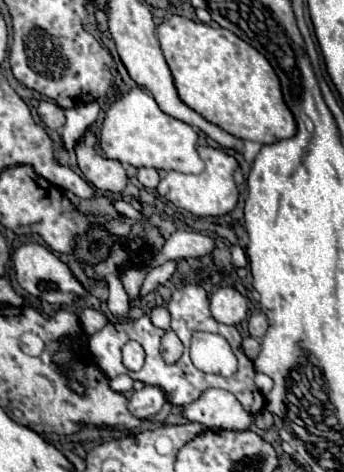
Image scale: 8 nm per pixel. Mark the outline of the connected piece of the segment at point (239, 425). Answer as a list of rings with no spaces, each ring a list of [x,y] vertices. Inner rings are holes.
[[[207,389],[197,401],[183,407],[181,415],[209,429],[245,431],[251,425],[251,415],[241,407],[237,397],[225,389]]]

